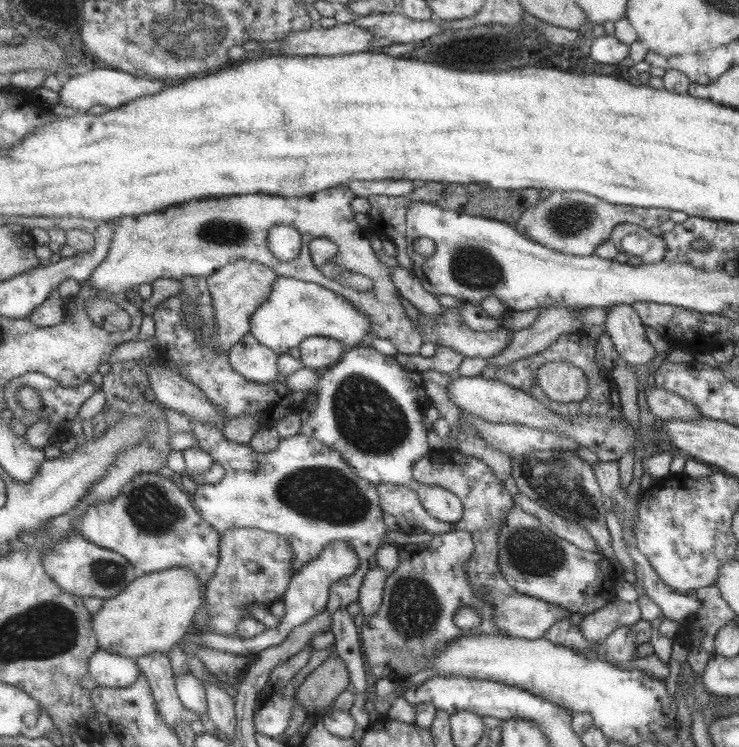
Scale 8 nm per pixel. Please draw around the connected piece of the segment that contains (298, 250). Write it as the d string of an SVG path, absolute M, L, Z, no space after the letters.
M278 224L268 234L270 250L282 261L297 259L302 254L304 244L304 234L294 225Z

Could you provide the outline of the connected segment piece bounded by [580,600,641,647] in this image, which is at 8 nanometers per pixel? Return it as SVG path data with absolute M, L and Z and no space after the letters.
M639 601L632 603L619 602L606 604L603 608L585 616L580 627L583 638L594 647L599 646L614 628L632 627L641 620Z

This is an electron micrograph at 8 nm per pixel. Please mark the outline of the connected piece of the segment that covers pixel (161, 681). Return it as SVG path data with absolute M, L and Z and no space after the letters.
M156 652L138 660L141 669L152 683L160 713L166 718L168 725L178 730L178 724L182 722L191 726L197 722L200 715L187 708L180 696L177 672L169 654Z

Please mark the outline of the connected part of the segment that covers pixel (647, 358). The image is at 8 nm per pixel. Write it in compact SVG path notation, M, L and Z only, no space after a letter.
M614 304L606 309L606 321L603 330L610 335L610 340L619 352L619 356L624 358L629 366L640 366L648 364L651 360L660 360L659 353L646 338L646 328L636 309L631 304Z

